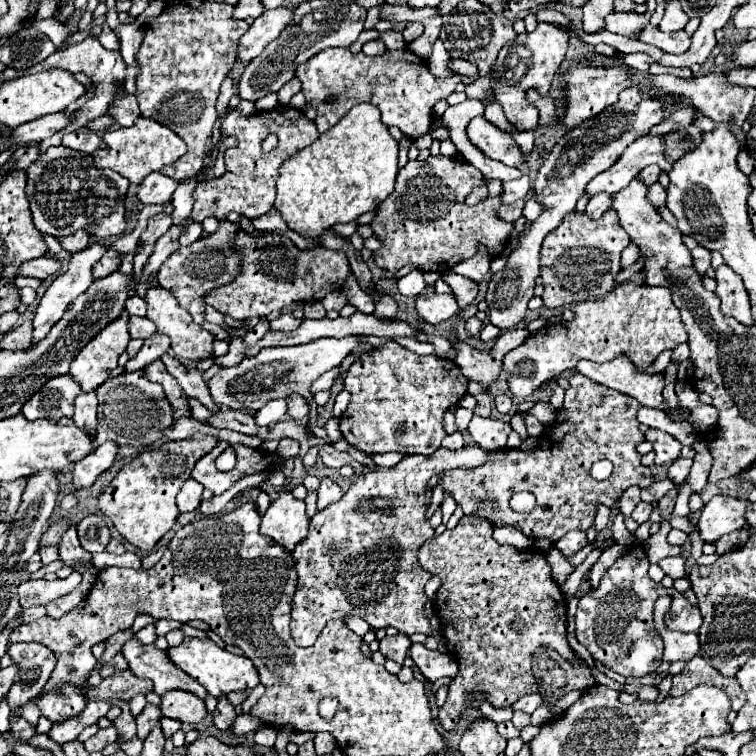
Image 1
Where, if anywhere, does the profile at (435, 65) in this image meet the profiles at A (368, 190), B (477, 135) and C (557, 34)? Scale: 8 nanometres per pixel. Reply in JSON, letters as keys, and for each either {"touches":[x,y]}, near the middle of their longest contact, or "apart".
{"A":"apart","B":"apart","C":{"touches":[447,66]}}

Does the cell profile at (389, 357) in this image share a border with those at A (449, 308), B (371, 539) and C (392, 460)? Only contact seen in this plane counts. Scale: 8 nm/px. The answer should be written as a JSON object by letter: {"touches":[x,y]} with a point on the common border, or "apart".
{"A":"apart","B":{"touches":[422,454]},"C":{"touches":[389,451]}}

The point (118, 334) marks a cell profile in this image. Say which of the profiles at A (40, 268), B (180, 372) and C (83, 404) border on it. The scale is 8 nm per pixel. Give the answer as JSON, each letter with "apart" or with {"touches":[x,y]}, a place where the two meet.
{"A":"apart","B":"apart","C":{"touches":[89,391]}}

